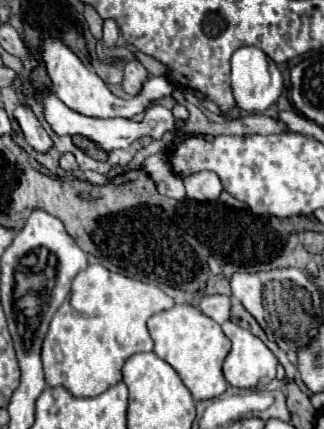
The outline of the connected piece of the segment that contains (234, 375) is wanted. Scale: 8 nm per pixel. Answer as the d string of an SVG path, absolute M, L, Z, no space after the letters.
M233 322L223 324L223 334L231 340L231 350L223 362L223 374L231 386L255 388L275 378L277 358L257 336Z

